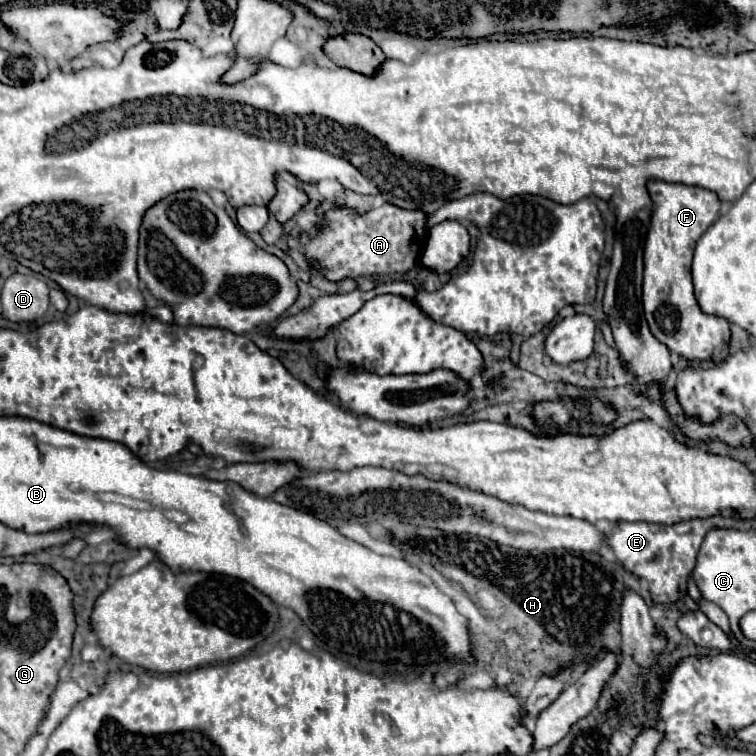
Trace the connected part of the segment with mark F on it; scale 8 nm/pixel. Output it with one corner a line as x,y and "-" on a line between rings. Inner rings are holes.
653,180
647,184
655,204
651,226
645,242
645,280
643,280
643,310
653,336
681,358
721,362
729,356
729,322
717,316
703,314
691,284
691,258
701,234
719,218
721,200
715,192

